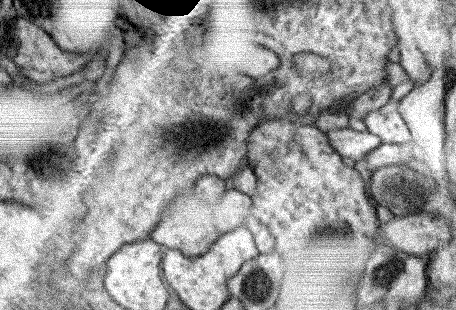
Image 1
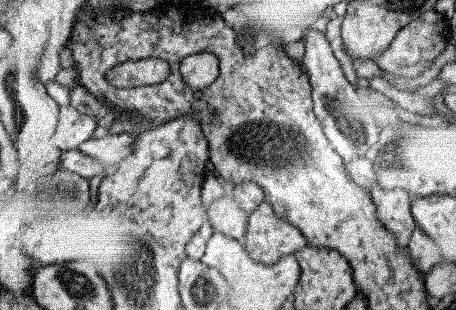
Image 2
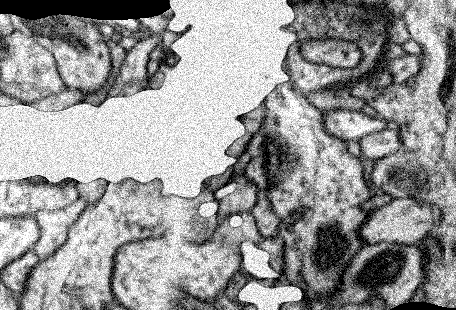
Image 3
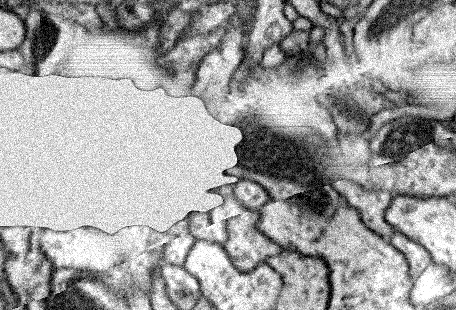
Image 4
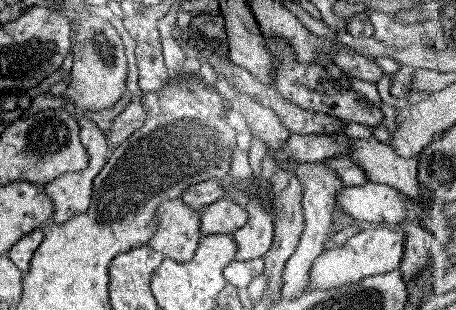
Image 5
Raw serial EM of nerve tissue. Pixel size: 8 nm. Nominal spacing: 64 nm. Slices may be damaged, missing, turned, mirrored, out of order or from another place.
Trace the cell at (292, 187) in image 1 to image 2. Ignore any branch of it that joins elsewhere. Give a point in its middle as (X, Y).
(145, 213)

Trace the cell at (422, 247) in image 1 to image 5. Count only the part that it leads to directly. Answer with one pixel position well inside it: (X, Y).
(380, 250)

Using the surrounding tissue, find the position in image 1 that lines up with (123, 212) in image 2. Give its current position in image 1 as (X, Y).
(336, 206)

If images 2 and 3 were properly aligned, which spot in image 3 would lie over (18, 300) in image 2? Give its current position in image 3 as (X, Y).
(445, 277)

